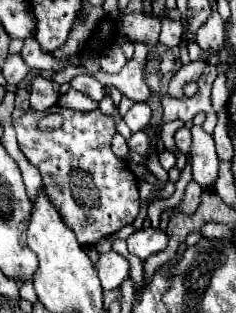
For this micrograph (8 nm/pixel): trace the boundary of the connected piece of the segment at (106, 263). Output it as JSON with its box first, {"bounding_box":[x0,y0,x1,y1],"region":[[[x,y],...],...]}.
{"bounding_box":[94,251,130,291],"region":[[[114,251],[102,253],[94,267],[96,267],[98,279],[100,279],[104,291],[118,289],[120,283],[128,277],[128,271],[130,271],[130,263],[122,255],[118,255]]]}

